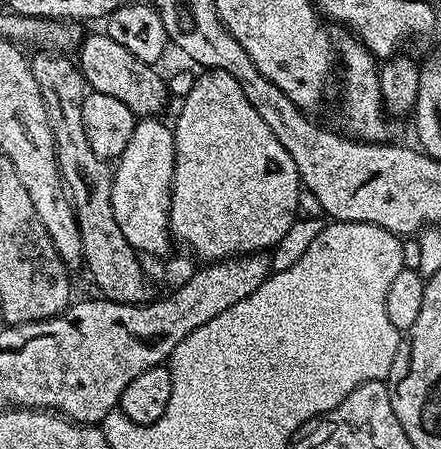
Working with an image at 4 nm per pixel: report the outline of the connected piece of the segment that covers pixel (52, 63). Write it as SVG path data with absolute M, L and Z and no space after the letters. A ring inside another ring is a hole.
M38 51L30 59L31 71L45 100L46 115L53 130L55 151L63 186L71 200L77 216L77 228L81 228L83 241L83 262L95 281L100 295L114 302L142 304L156 297L156 283L143 271L139 251L133 249L121 232L113 216L114 173L110 163L95 154L83 125L83 100L87 85L78 65L66 55Z

